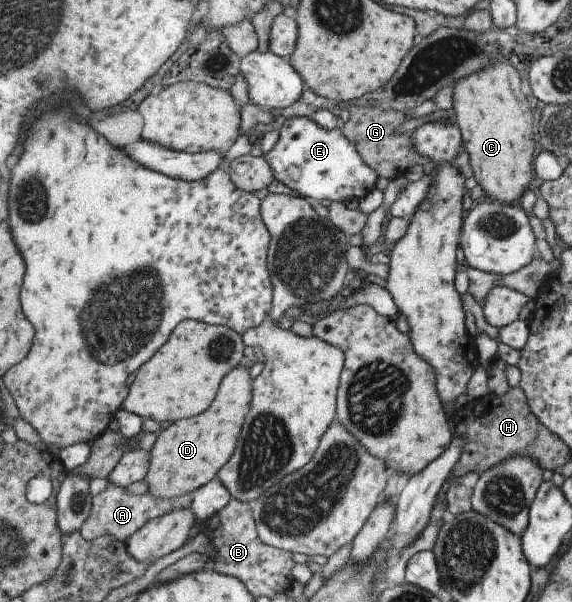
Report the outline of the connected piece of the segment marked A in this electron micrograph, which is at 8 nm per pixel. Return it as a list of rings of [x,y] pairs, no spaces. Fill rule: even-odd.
[[[107,484],[107,488],[93,497],[93,509],[90,518],[84,523],[81,533],[90,541],[98,541],[105,536],[113,536],[120,541],[127,542],[137,531],[146,526],[154,518],[162,517],[176,509],[188,509],[192,507],[192,493],[170,499],[154,497],[152,493],[146,492],[141,495],[130,493],[125,487]]]

